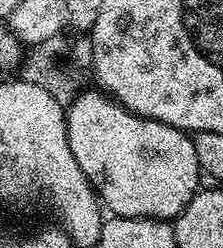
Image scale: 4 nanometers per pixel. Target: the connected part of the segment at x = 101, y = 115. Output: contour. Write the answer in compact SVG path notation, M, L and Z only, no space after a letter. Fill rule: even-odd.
M91 88L85 93L84 90L77 92L76 98L66 109L70 151L74 151L78 167L82 167L92 188L96 190L97 198L111 216L153 217L159 221L172 221L202 185L192 137L183 129L175 129L149 117L139 117L99 88Z

